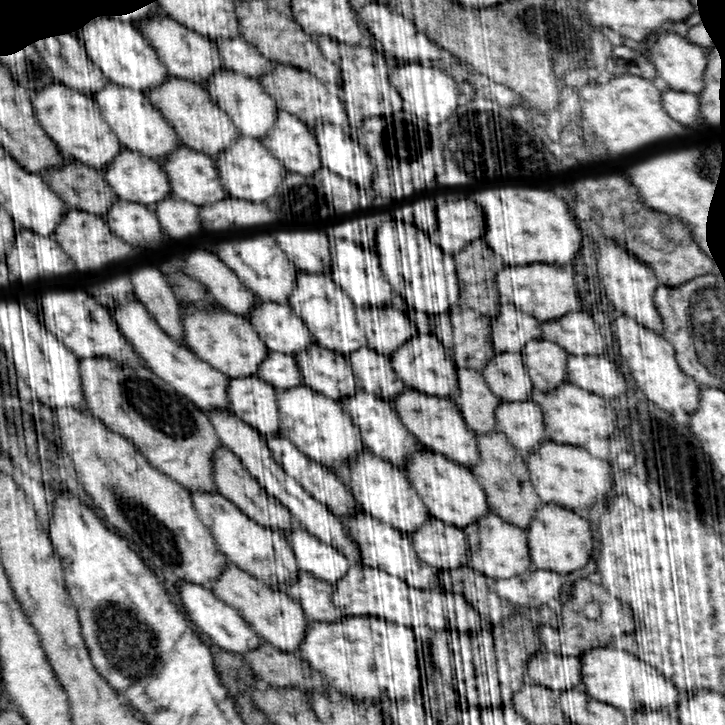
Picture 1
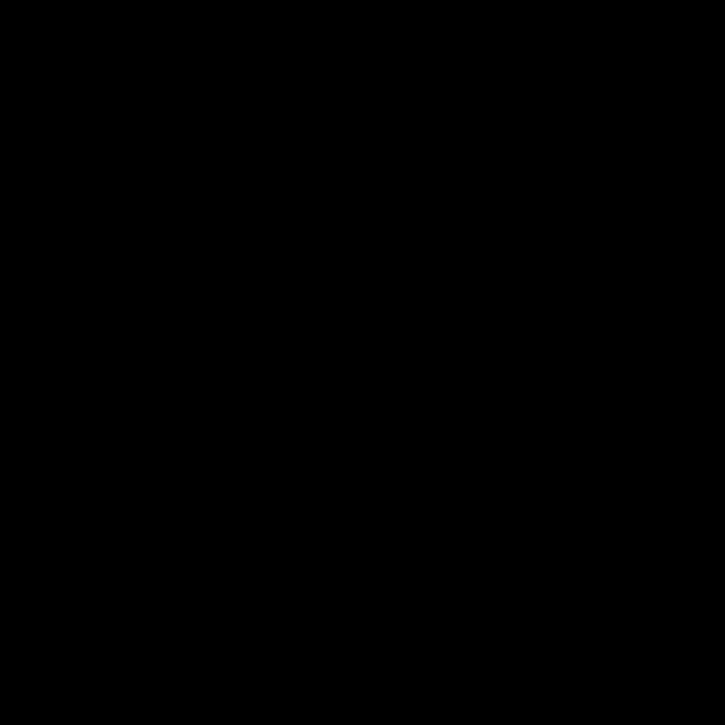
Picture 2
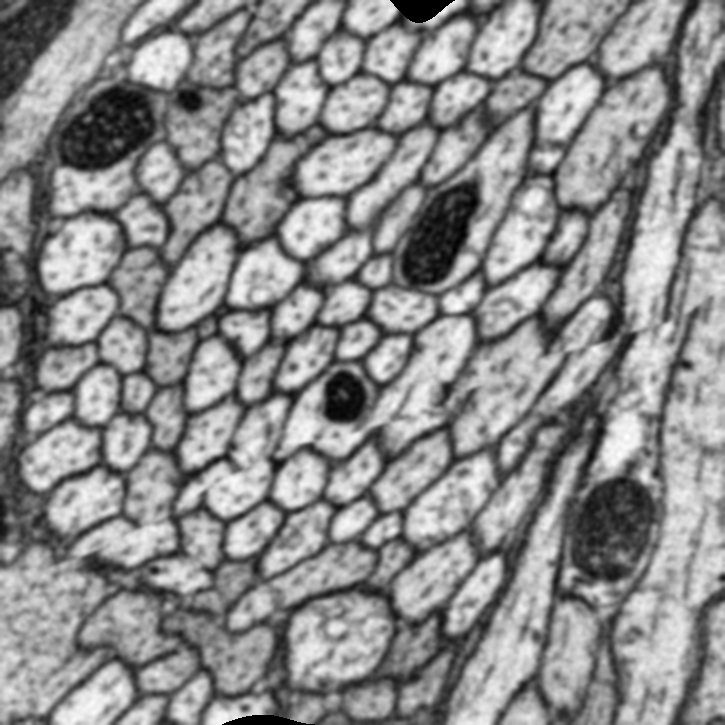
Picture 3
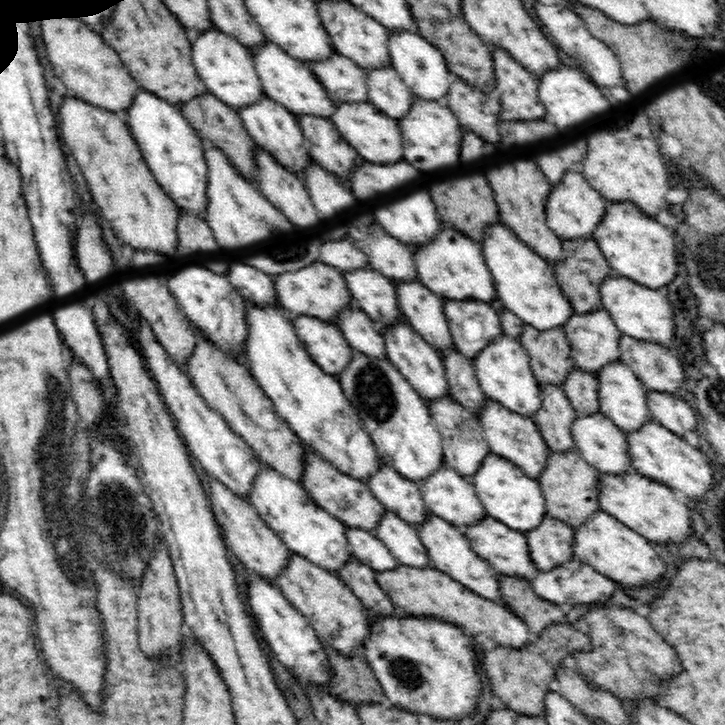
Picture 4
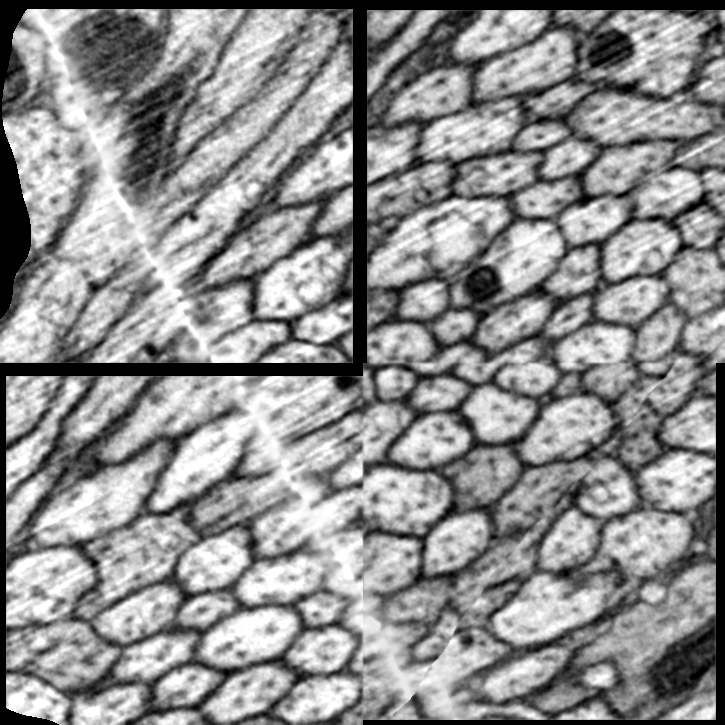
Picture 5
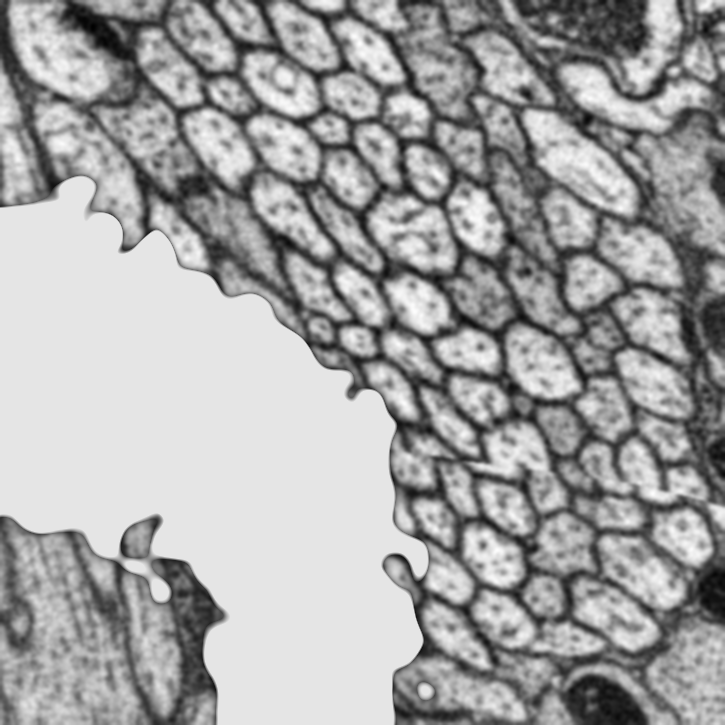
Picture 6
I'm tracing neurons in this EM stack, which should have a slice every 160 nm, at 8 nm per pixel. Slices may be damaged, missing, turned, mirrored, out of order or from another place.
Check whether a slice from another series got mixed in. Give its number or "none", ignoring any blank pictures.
none

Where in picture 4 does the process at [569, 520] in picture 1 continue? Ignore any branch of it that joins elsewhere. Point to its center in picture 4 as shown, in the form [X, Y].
[604, 544]

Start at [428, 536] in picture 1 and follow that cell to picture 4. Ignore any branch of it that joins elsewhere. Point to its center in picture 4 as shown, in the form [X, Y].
[506, 550]

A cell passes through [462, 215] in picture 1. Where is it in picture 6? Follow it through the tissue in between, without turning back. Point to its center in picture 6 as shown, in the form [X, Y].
[587, 284]

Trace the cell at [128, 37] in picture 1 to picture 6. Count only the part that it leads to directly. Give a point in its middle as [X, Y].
[280, 85]

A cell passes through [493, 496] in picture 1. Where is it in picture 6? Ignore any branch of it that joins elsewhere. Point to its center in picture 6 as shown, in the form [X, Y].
[564, 544]

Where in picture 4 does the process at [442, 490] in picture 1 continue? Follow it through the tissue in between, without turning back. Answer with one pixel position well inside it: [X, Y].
[508, 497]

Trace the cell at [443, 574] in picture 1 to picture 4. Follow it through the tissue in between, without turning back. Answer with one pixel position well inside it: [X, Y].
[516, 596]

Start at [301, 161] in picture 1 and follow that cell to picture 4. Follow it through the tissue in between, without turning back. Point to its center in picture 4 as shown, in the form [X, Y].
[431, 136]

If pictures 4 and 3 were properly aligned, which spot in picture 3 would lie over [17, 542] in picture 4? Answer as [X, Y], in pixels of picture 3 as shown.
[715, 554]

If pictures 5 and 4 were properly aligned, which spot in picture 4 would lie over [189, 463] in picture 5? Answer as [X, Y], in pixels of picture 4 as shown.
[180, 178]

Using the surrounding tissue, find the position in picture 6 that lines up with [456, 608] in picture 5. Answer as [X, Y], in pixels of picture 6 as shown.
[482, 138]

